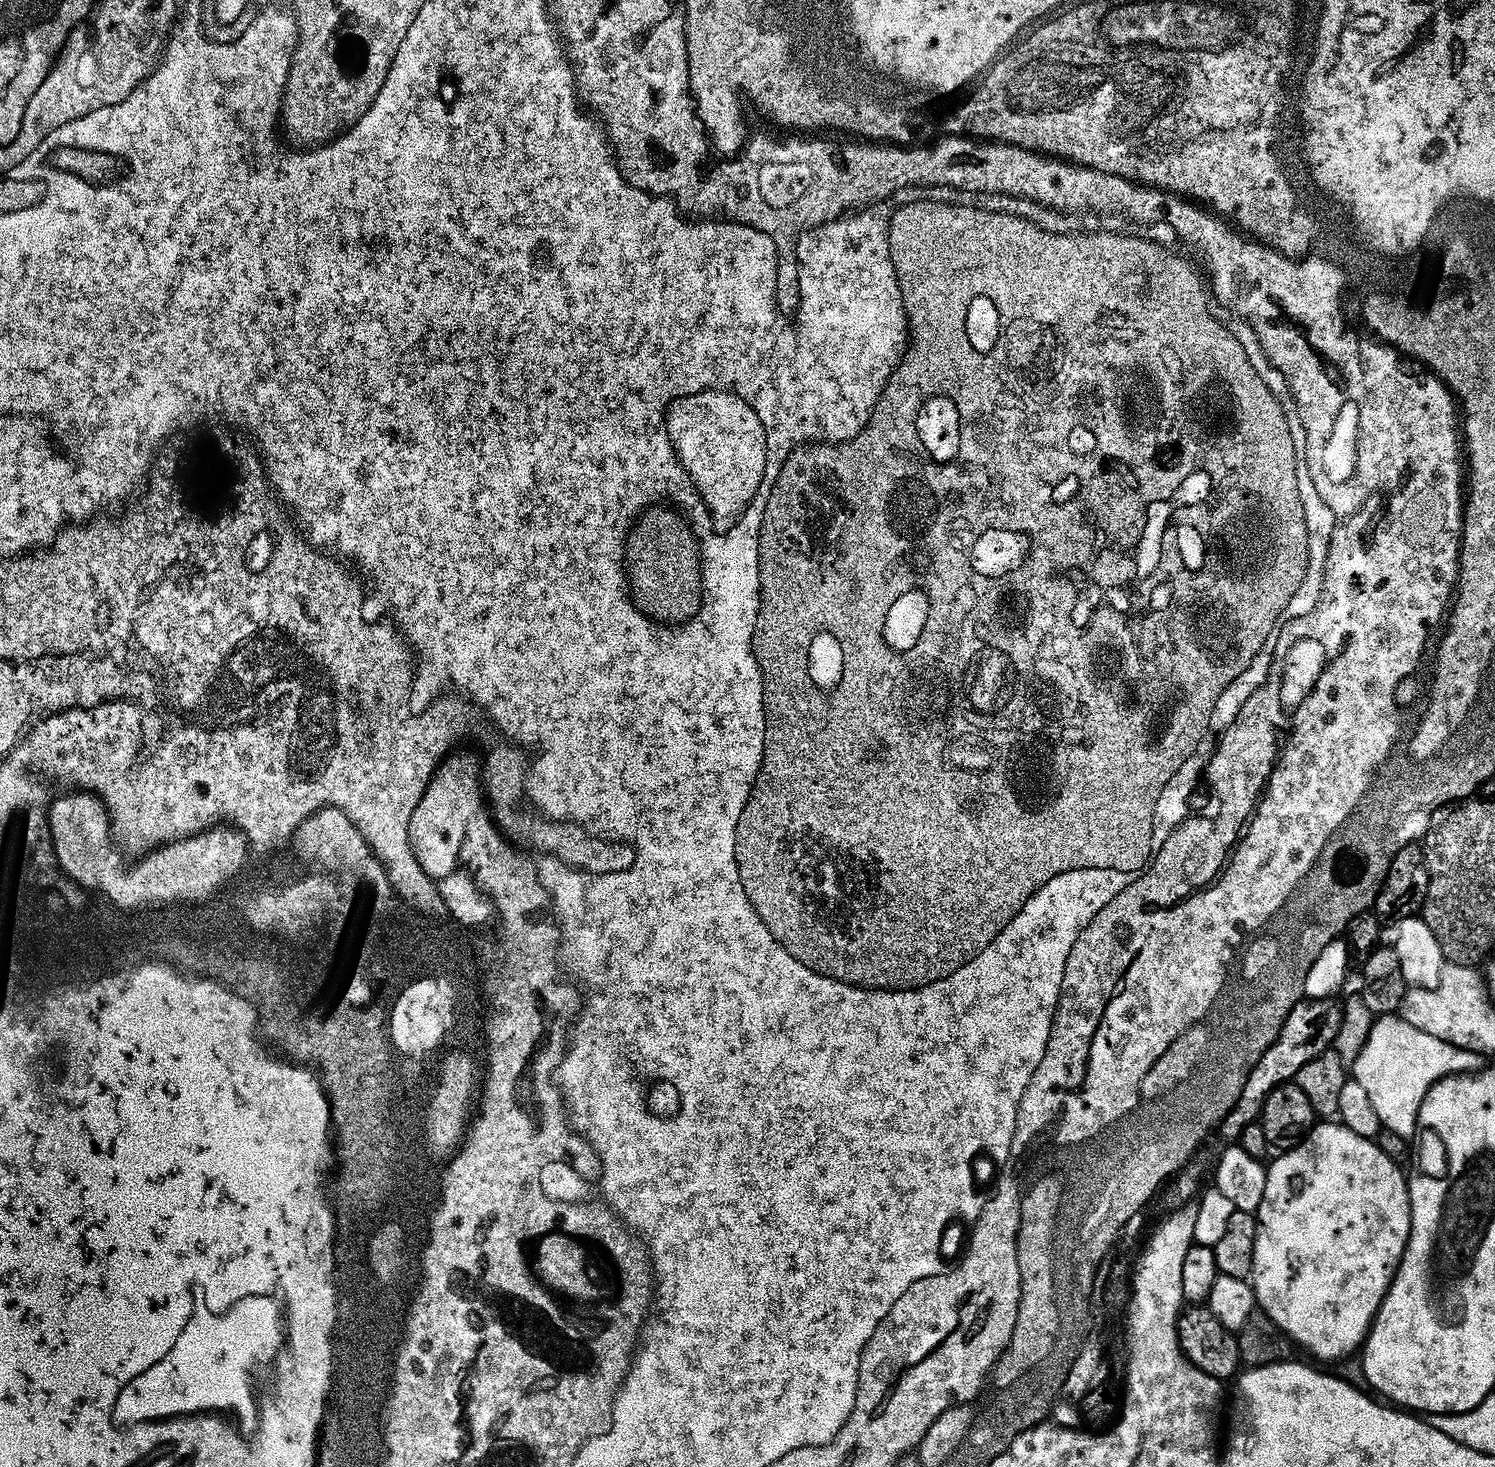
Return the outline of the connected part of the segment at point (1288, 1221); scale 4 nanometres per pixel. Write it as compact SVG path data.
M1320 1122L1315 1125L1299 1142L1293 1143L1276 1161L1267 1165L1265 1174L1265 1194L1254 1215L1258 1225L1254 1242L1254 1266L1250 1283L1256 1292L1259 1311L1272 1320L1289 1340L1300 1344L1312 1356L1320 1360L1340 1360L1363 1345L1364 1337L1372 1326L1372 1320L1384 1301L1384 1295L1392 1284L1392 1276L1408 1245L1408 1235L1412 1225L1412 1211L1408 1201L1408 1182L1405 1169L1400 1169L1382 1149L1375 1139L1354 1134L1339 1122Z

